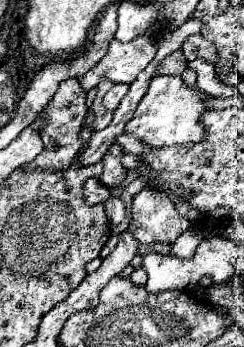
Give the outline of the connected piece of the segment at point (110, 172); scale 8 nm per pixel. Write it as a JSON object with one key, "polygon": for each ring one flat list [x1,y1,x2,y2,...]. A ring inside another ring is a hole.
{"polygon":[[112,145,108,149,108,153,104,155,102,163,104,163,104,173,100,177,100,181,108,187,118,187,126,175,128,175,128,169,122,165,122,155,124,155,124,149,120,145]]}

